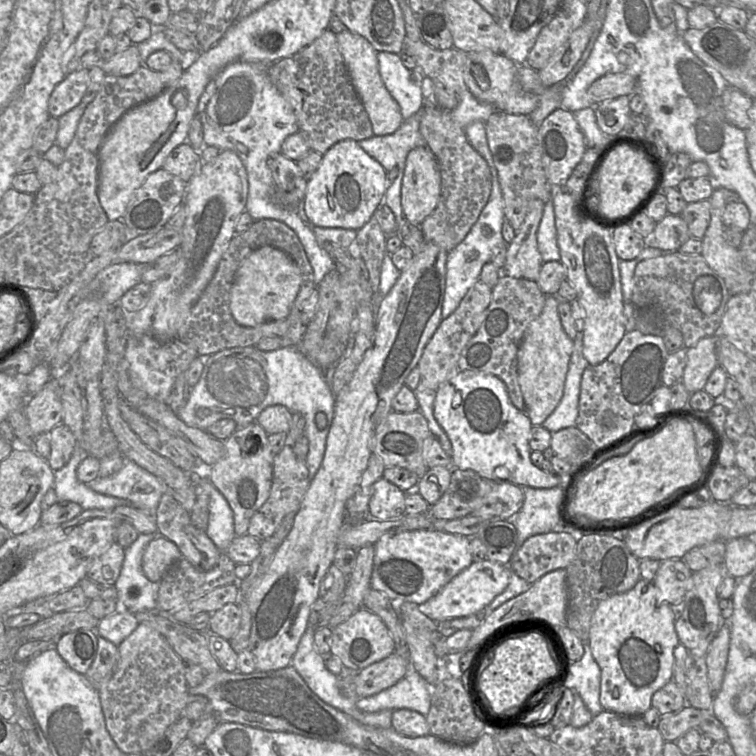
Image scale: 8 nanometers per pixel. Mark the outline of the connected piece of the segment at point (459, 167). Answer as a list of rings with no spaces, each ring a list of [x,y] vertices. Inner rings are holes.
[[[433,100],[427,101],[422,109],[420,132],[438,162],[441,175],[437,206],[420,227],[426,241],[450,252],[464,240],[487,204],[492,188],[491,172],[486,160],[468,141],[465,130]]]

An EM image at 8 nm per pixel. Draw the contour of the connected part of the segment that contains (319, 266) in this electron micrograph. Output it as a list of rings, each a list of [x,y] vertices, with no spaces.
[[[279,220],[295,231],[301,241],[308,260],[312,266],[314,282],[318,286],[325,275],[335,268],[335,263],[324,246],[318,243],[313,232],[302,222],[289,222]]]

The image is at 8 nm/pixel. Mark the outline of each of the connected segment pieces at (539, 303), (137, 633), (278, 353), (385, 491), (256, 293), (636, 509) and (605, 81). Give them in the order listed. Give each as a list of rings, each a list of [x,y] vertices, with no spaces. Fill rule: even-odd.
[[[502,275],[492,288],[491,301],[482,315],[475,335],[464,347],[458,361],[459,371],[491,374],[506,386],[511,403],[525,413],[524,398],[518,381],[517,353],[530,323],[544,307],[546,295],[535,281]]]
[[[139,623],[118,645],[116,671],[99,689],[106,728],[117,747],[128,754],[141,754],[181,717],[188,699],[184,662],[167,640],[152,627]]]
[[[254,346],[218,351],[204,358],[198,382],[191,387],[186,404],[177,412],[178,418],[190,427],[206,431],[221,419],[232,419],[238,427],[255,422],[266,407],[282,405],[303,416],[303,433],[308,439],[306,465],[311,480],[318,472],[326,450],[327,437],[334,419],[336,397],[327,385],[322,370],[312,363],[297,346],[274,351],[261,351]],[[323,412],[327,426],[319,430],[315,415]]]
[[[383,477],[372,487],[369,500],[370,519],[380,521],[392,520],[405,514],[405,497],[407,492]]]
[[[263,246],[251,252],[238,268],[230,292],[230,310],[235,321],[254,327],[288,316],[301,285],[301,274],[293,260],[282,250]]]
[[[673,419],[649,438],[636,443],[627,455],[604,461],[576,479],[565,501],[562,514],[565,520],[576,525],[615,523],[641,512],[646,507],[664,499],[674,490],[694,482],[700,477],[701,471],[702,465],[696,448],[692,423]]]
[[[627,73],[606,74],[592,83],[588,96],[594,105],[636,92],[637,80]]]

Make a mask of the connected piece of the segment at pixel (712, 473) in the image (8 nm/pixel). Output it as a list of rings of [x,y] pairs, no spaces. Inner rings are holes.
[[[714,463],[705,479],[707,487],[715,502],[729,503],[732,496],[751,480],[736,465],[723,467]]]

